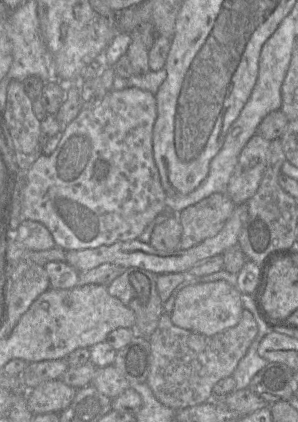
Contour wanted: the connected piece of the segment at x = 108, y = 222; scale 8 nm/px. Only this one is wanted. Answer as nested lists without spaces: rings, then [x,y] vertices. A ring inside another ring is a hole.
[[[137,87],[122,90],[111,90],[97,105],[82,109],[77,117],[63,130],[62,138],[50,155],[42,154],[32,166],[24,172],[25,186],[22,190],[22,219],[41,222],[53,236],[57,247],[69,250],[97,248],[102,245],[111,245],[118,241],[138,239],[145,228],[157,215],[165,211],[166,192],[161,184],[159,171],[153,157],[153,126],[157,118],[157,104],[155,95]]]

